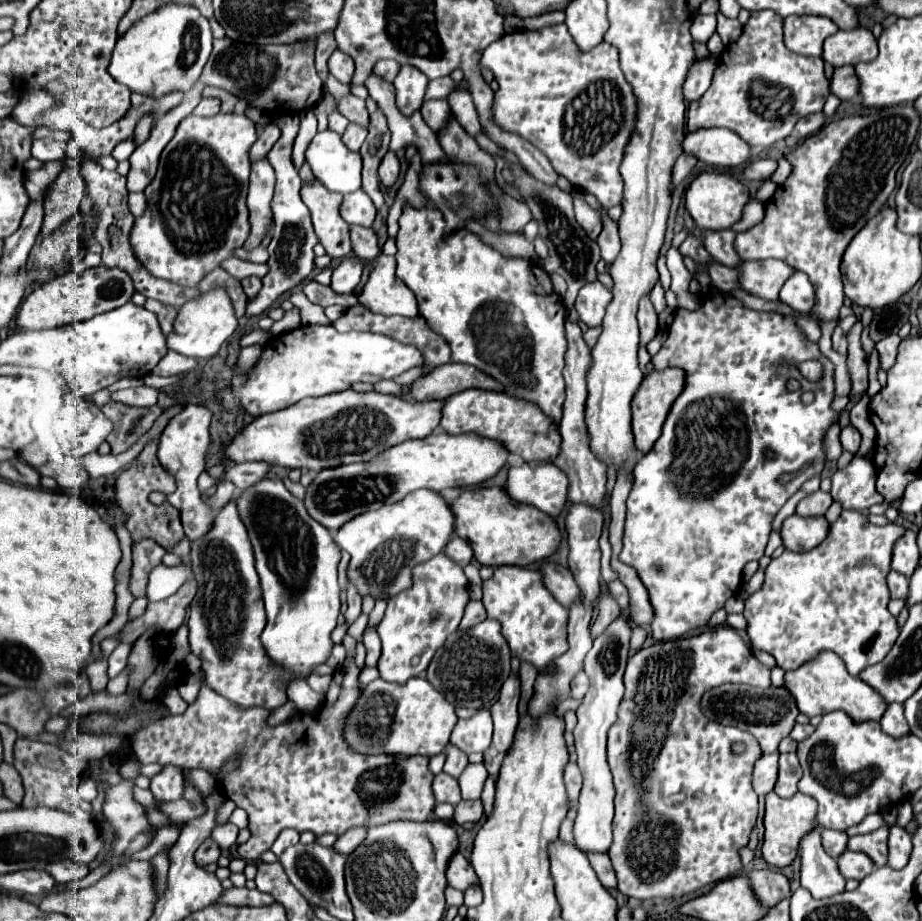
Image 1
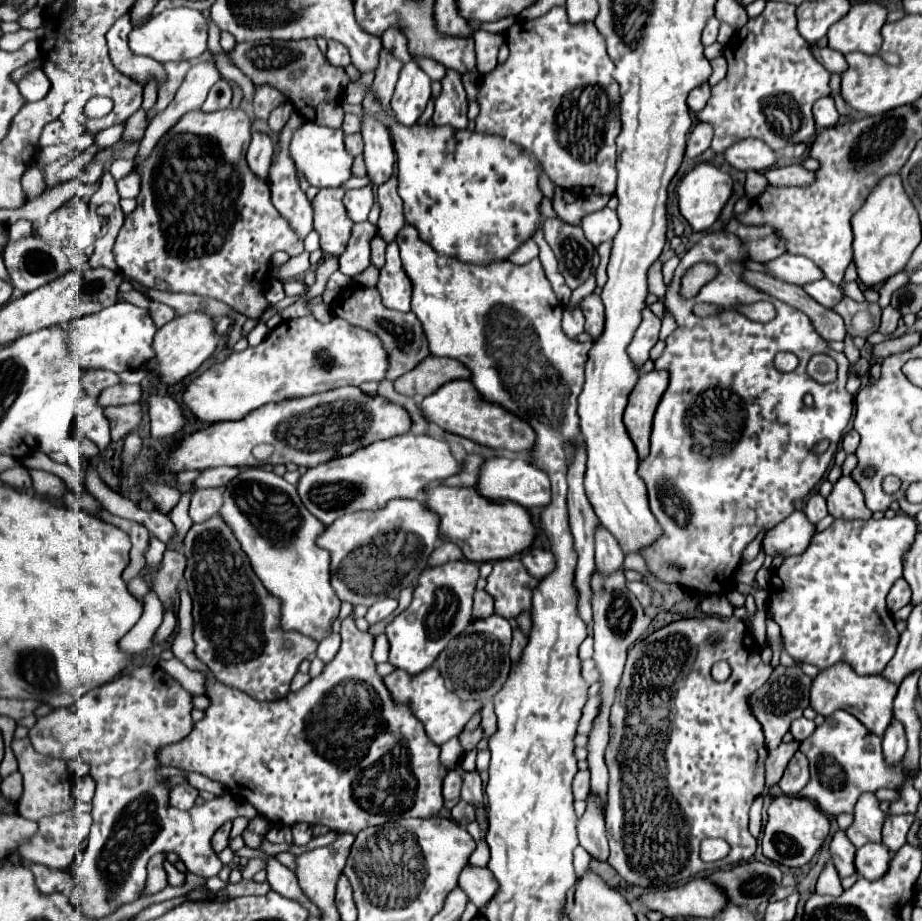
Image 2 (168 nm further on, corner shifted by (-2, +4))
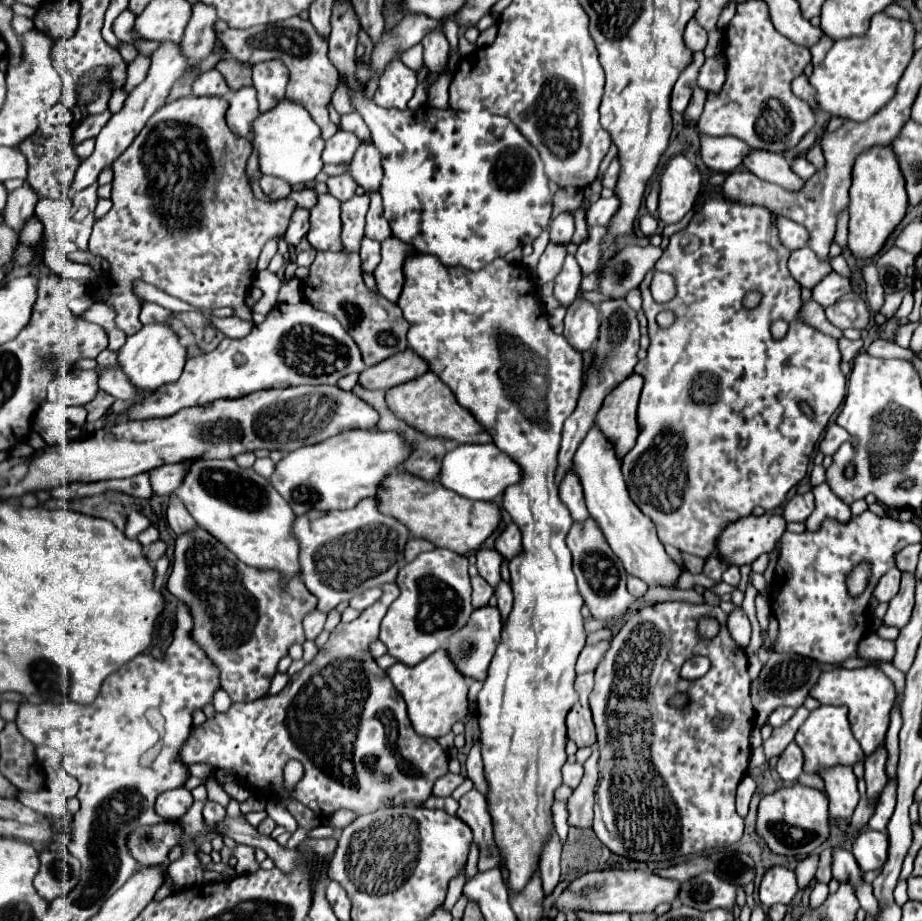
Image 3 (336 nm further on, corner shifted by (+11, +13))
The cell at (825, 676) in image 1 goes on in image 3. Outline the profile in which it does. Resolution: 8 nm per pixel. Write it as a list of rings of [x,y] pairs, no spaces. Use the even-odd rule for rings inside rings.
[[[863,666],[853,670],[839,668],[825,672],[825,676],[821,676],[821,680],[817,682],[817,688],[813,688],[811,696],[817,698],[821,704],[845,704],[849,708],[851,730],[865,756],[873,754],[879,746],[885,744],[891,708],[895,706],[895,686],[879,668]]]

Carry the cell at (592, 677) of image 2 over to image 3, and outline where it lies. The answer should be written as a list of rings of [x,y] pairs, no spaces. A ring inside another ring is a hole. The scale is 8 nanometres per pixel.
[[[601,640],[597,644],[587,644],[577,658],[577,668],[575,668],[577,674],[593,672],[597,668],[597,664],[601,662],[603,654],[607,652],[607,648],[609,648],[609,640]]]

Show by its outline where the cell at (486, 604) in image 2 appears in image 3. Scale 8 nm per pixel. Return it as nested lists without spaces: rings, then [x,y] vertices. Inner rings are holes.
[[[481,576],[471,578],[471,584],[473,584],[473,606],[475,608],[487,606],[493,596],[493,588],[489,588],[489,584],[485,580],[481,580]]]

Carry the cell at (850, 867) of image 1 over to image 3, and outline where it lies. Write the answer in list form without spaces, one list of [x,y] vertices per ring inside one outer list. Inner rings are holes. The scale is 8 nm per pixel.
[[[863,830],[853,842],[853,856],[863,872],[881,870],[887,860],[889,840],[883,832],[877,830]]]

